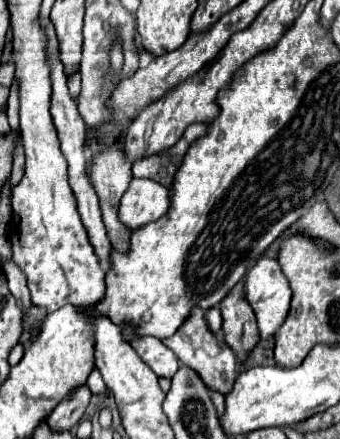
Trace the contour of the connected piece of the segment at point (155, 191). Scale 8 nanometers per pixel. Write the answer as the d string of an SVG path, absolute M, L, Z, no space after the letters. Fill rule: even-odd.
M133 179L121 199L119 219L131 229L139 229L161 219L169 211L169 205L169 189L157 185L157 181Z

